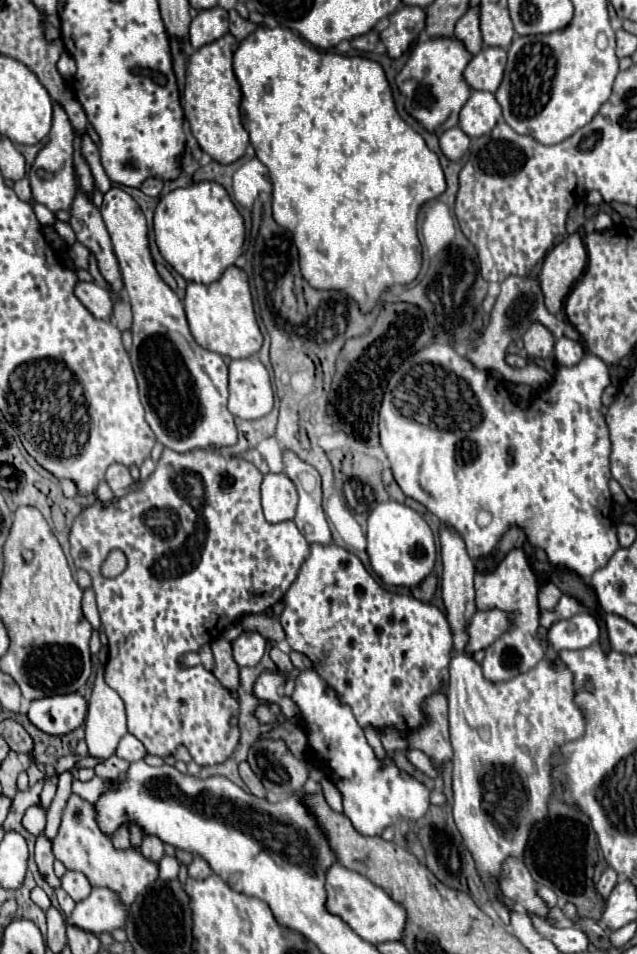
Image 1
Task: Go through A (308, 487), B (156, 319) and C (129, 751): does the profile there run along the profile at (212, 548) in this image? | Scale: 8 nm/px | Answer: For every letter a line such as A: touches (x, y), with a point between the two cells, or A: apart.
A: touches (300, 531)
B: touches (181, 451)
C: touches (139, 741)

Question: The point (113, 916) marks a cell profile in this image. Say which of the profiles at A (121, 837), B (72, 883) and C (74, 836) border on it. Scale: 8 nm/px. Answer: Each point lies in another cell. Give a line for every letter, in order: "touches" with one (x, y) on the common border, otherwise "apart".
A: apart
B: touches (87, 896)
C: touches (114, 892)

